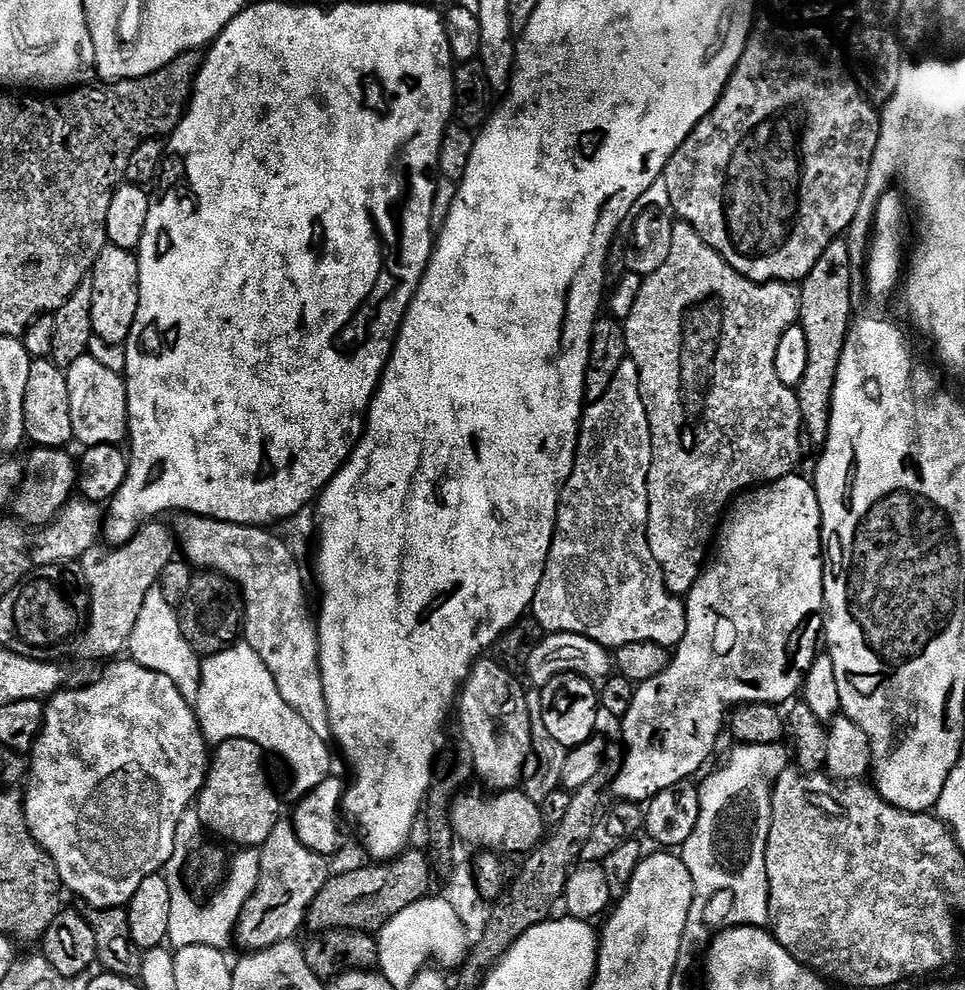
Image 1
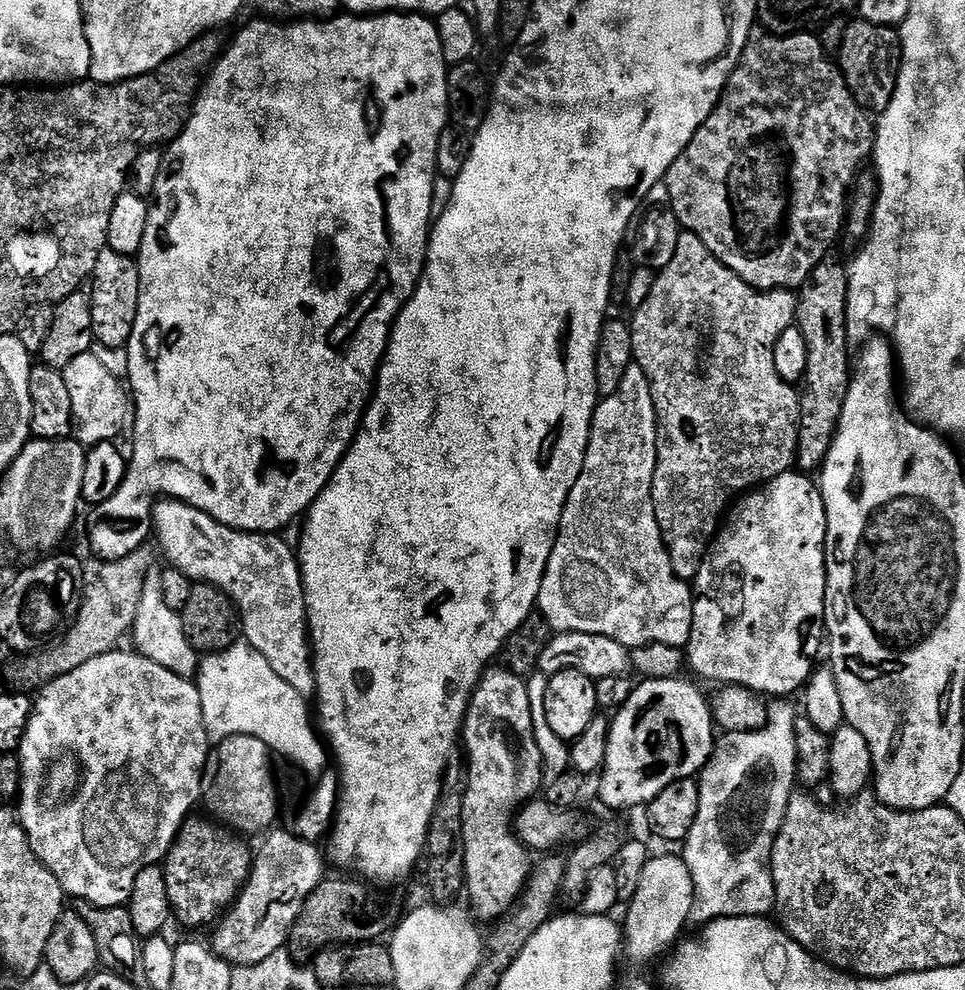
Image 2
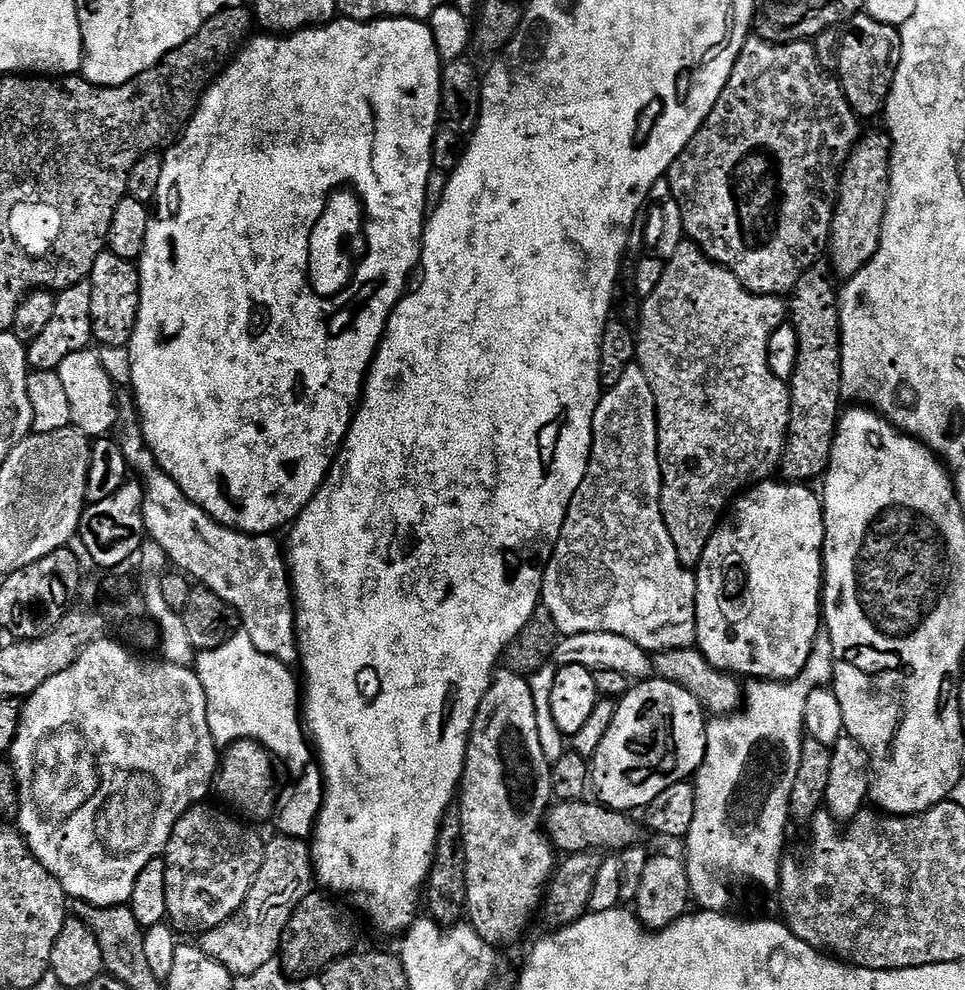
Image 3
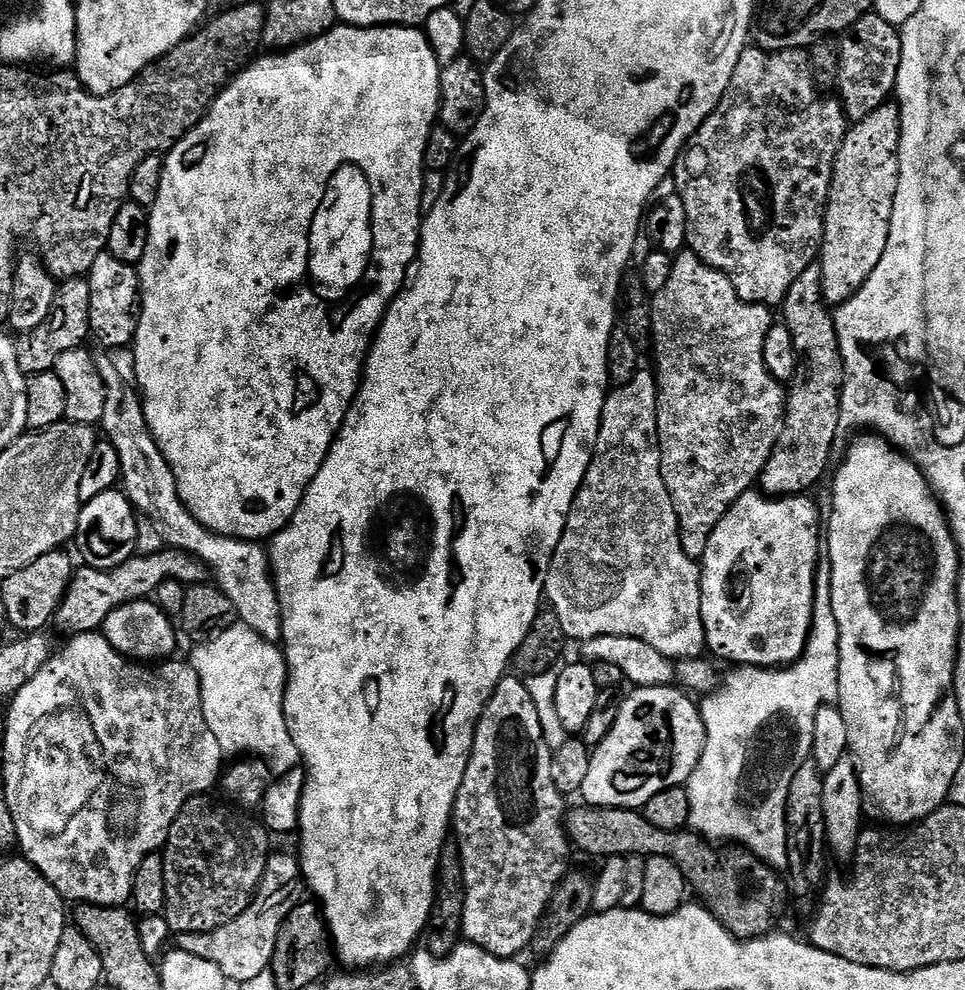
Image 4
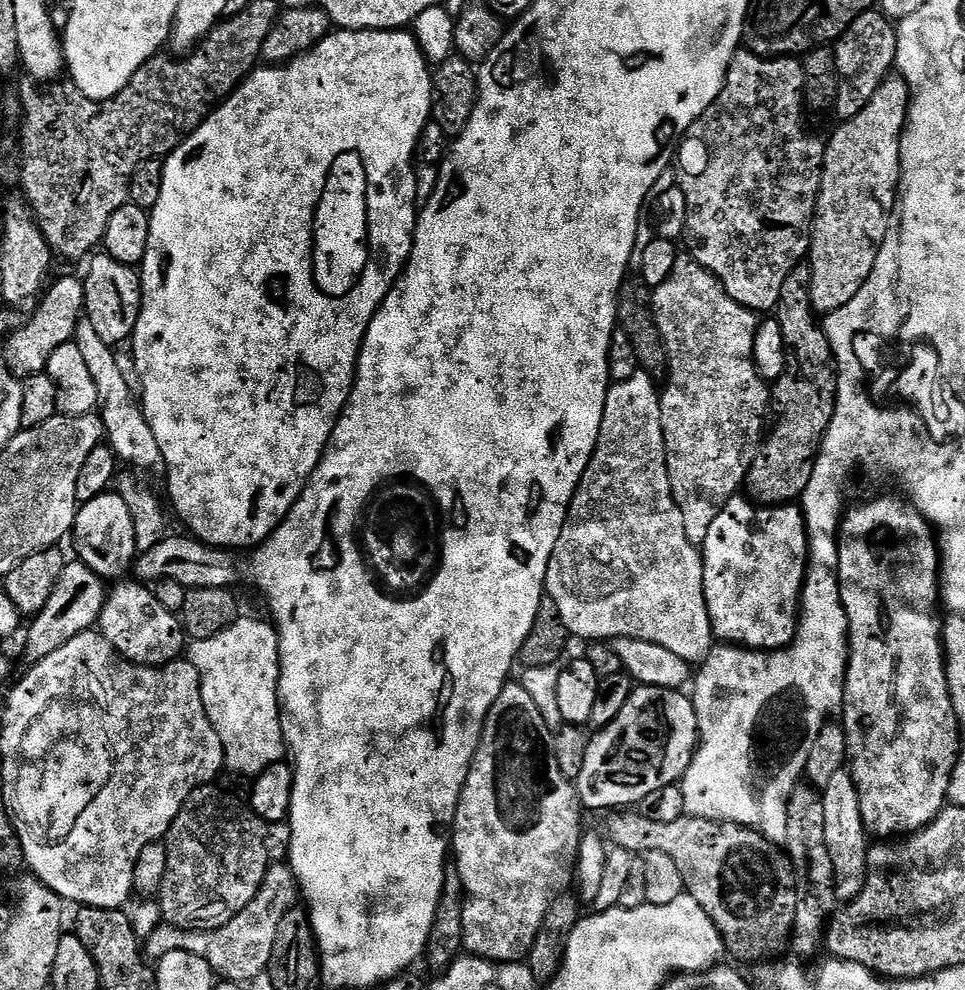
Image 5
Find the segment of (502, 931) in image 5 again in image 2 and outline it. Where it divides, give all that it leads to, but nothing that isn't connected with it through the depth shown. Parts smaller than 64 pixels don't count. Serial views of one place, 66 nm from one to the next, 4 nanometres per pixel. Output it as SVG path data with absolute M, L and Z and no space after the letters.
M490 666L476 687L464 719L464 882L479 920L495 922L517 901L530 875L527 848L513 830L514 817L541 791L543 758L534 734L528 681L504 666Z

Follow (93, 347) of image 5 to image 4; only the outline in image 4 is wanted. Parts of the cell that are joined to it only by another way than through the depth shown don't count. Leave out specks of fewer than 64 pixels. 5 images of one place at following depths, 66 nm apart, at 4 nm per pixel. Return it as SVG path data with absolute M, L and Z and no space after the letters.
M97 355L96 365L106 394L106 406L102 410L99 427L102 432L104 428L103 435L114 446L114 450L118 450L123 493L141 517L156 524L163 533L163 539L171 547L189 552L201 564L216 571L214 583L223 590L226 598L230 598L230 602L234 602L239 623L250 626L262 634L262 638L279 641L283 637L281 604L272 575L269 549L254 540L229 540L226 536L219 536L216 532L206 530L193 518L178 494L172 467L150 434L139 391L124 380L118 370L114 370L111 355Z

